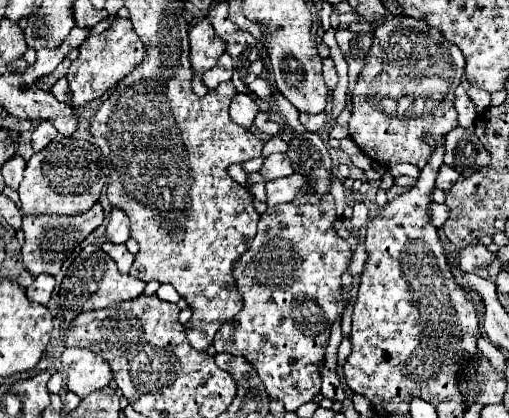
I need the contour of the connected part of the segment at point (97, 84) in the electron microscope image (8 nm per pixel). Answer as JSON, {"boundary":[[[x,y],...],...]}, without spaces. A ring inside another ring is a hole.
{"boundary":[[[115,18],[115,22],[97,36],[89,36],[79,46],[79,58],[69,68],[69,88],[73,94],[73,106],[83,106],[93,98],[105,94],[111,86],[123,80],[145,58],[145,44],[137,38],[129,18]]]}

